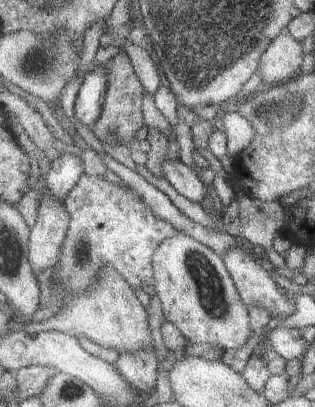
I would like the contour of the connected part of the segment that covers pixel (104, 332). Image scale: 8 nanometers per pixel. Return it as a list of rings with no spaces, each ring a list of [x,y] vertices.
[[[108,265],[95,286],[88,293],[75,295],[68,309],[46,321],[31,321],[24,326],[24,331],[31,335],[37,335],[42,331],[62,331],[77,339],[85,336],[95,341],[103,350],[111,348],[119,355],[137,353],[152,347],[154,340],[150,329],[150,316],[134,292],[131,284],[117,269]]]

